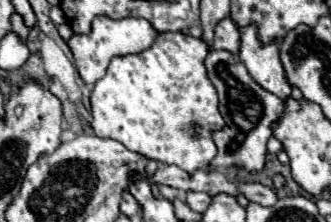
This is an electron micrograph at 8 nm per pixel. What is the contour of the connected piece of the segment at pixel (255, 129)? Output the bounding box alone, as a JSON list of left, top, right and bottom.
[206,50,282,172]

